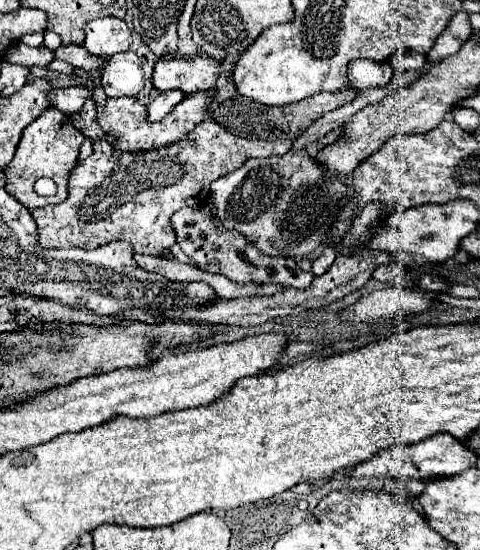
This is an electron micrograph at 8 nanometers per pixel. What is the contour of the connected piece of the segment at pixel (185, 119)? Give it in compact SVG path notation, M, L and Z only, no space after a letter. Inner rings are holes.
M204 94L186 96L166 118L160 122L148 122L148 106L140 104L136 96L122 96L122 98L106 98L104 106L96 106L96 122L104 130L104 134L112 134L116 140L112 142L112 150L116 152L144 152L144 150L158 150L172 142L184 140L188 132L196 128L208 116L210 100Z

